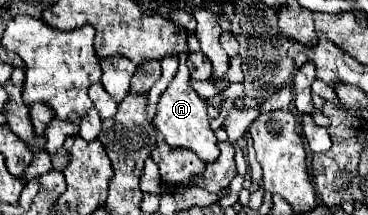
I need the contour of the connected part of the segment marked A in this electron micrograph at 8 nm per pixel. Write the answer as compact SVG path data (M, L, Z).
M187 50L179 55L179 66L174 80L158 100L158 112L156 112L156 128L160 132L160 138L170 144L170 148L186 148L192 150L194 154L200 156L204 162L216 162L220 156L218 148L218 138L214 136L210 128L210 120L206 114L206 104L204 100L192 90L190 86L190 74L188 74L187 58L190 52Z

